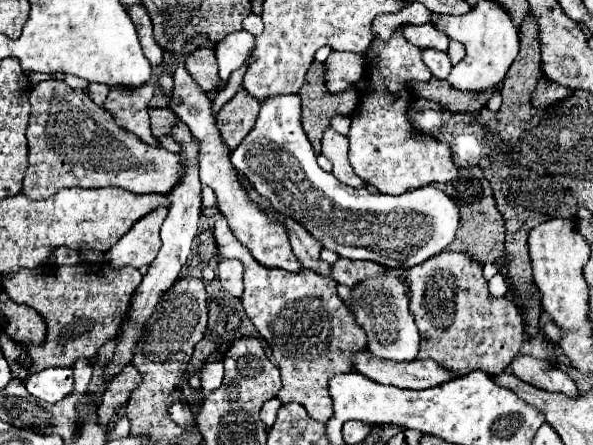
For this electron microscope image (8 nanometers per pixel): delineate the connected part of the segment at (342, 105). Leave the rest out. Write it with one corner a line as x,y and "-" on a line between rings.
313,61
307,75
305,85
299,91
299,97
303,101
303,129
315,149
315,153
321,153
321,135
331,125
331,119
335,115
351,115
357,107
357,93
355,87
345,89
343,93
329,93
325,83
325,65
319,61

